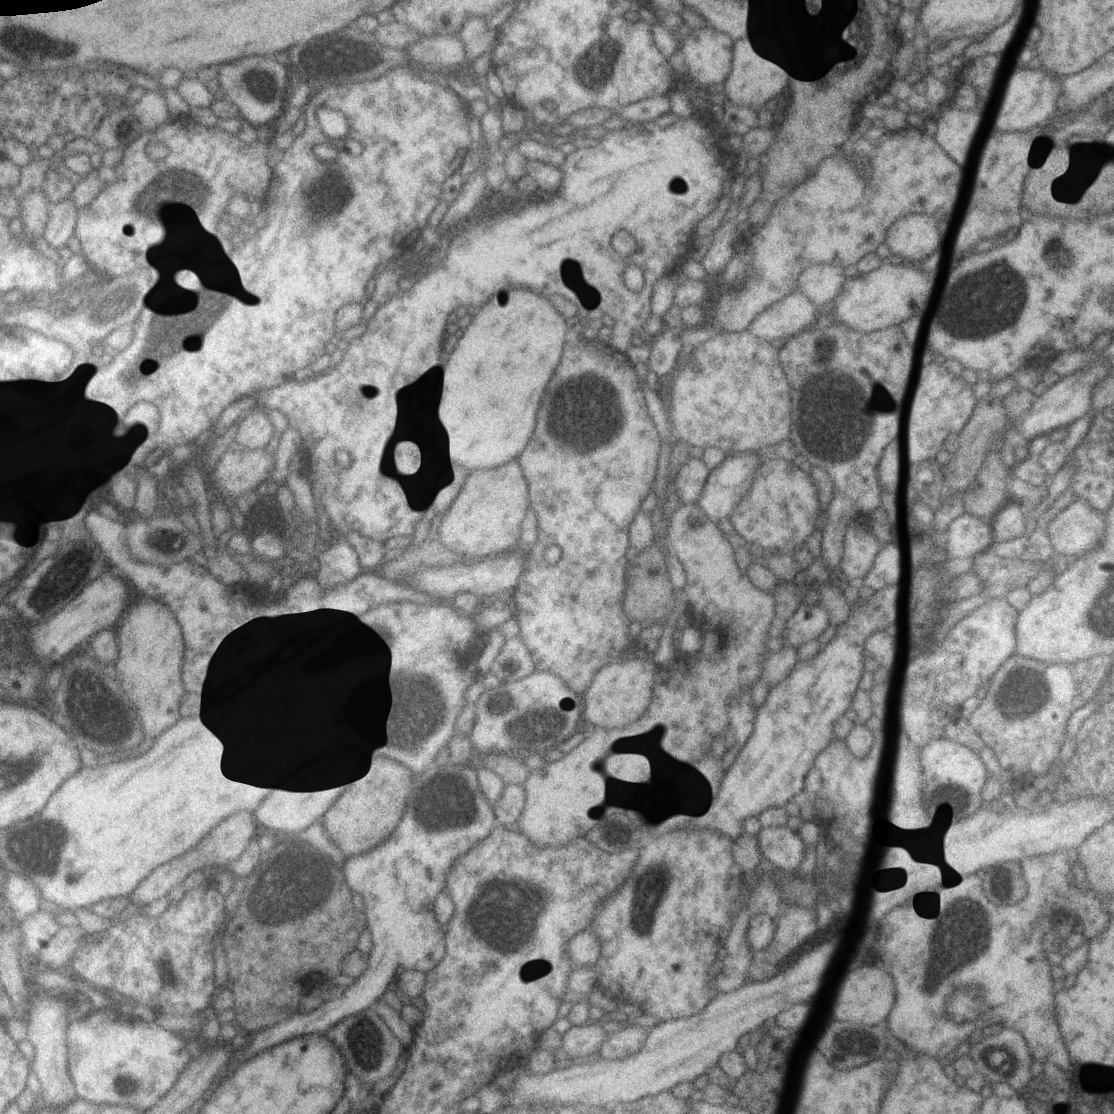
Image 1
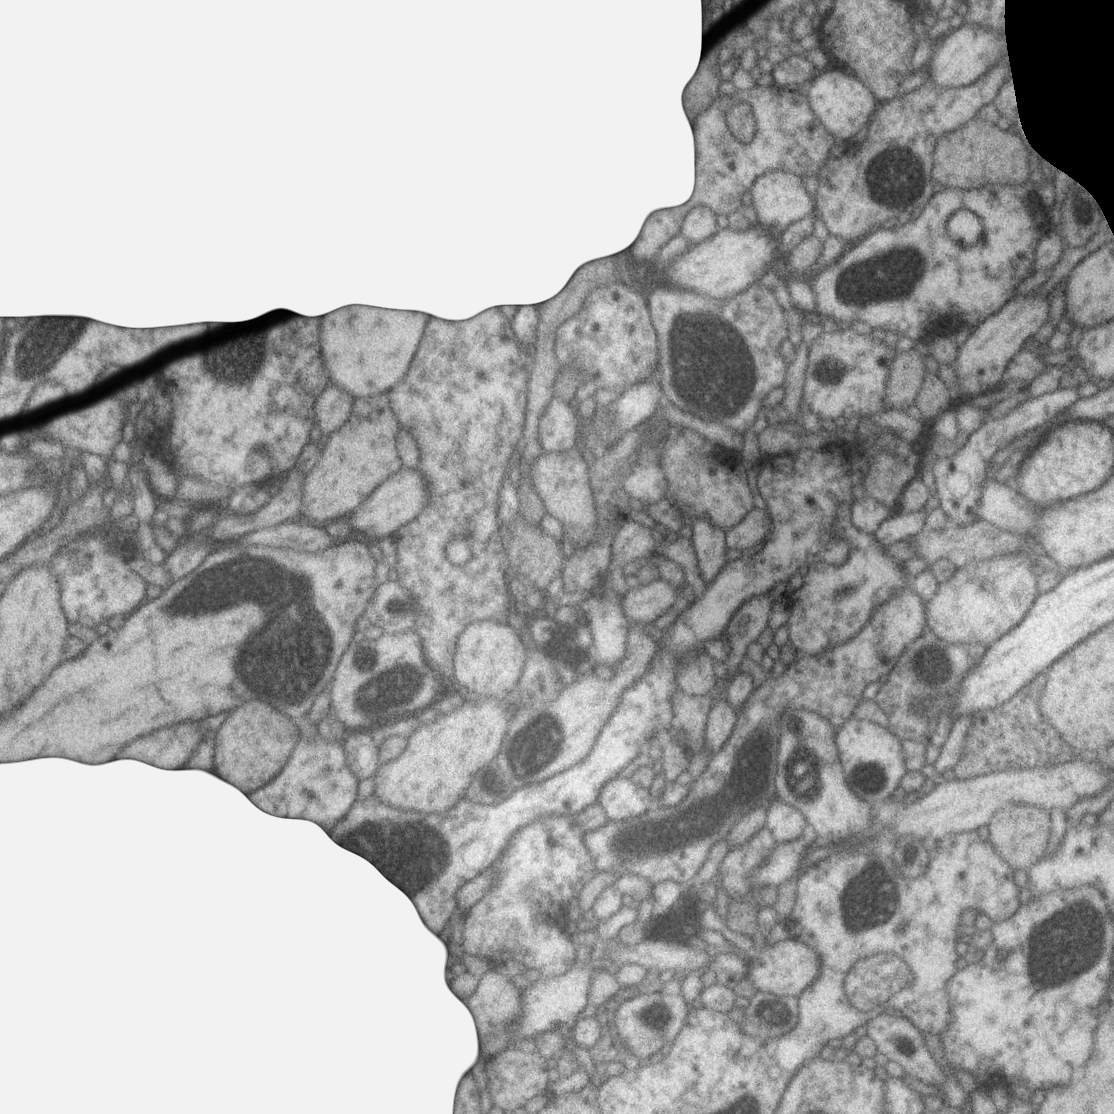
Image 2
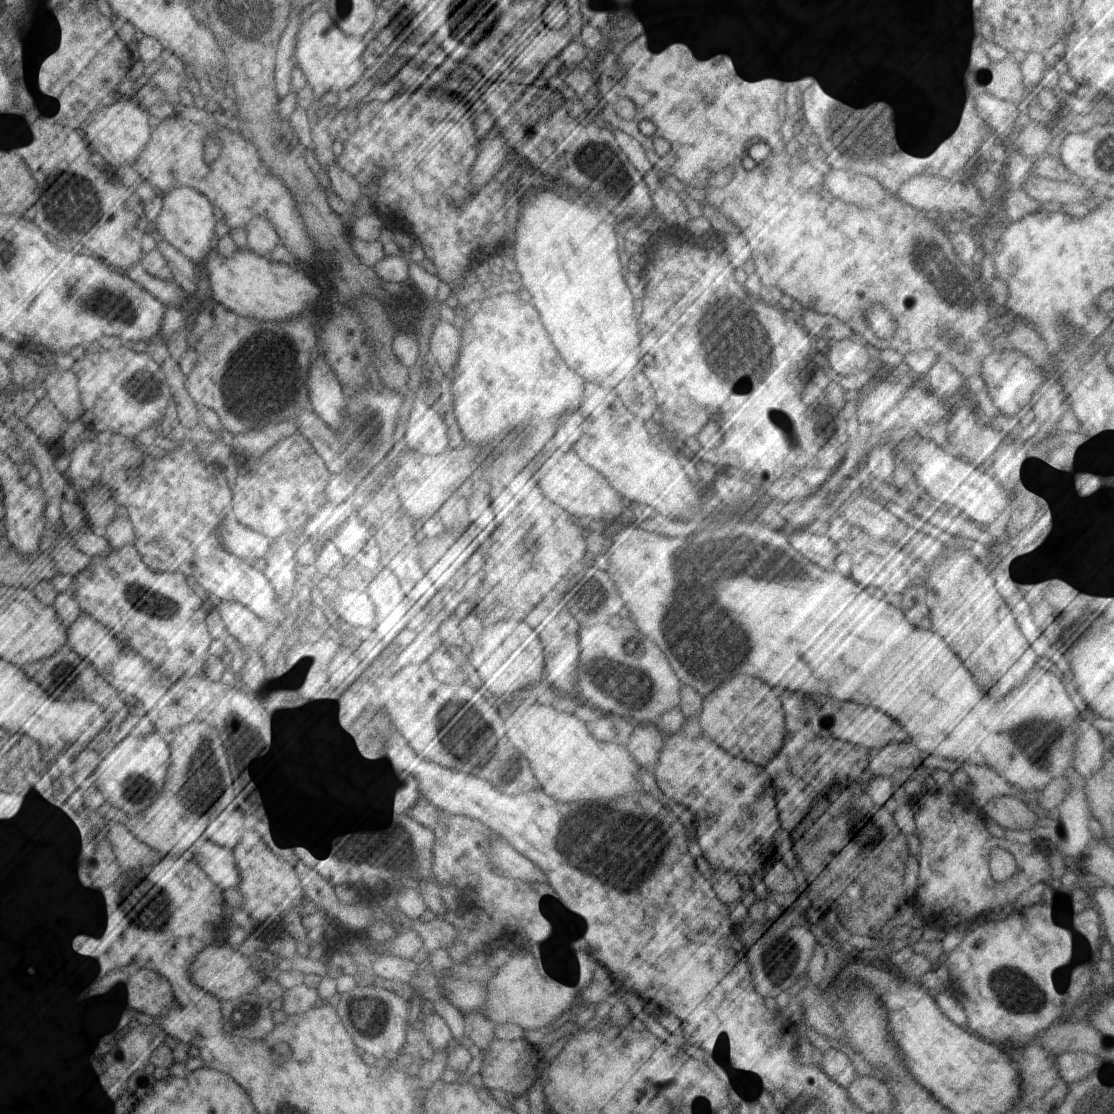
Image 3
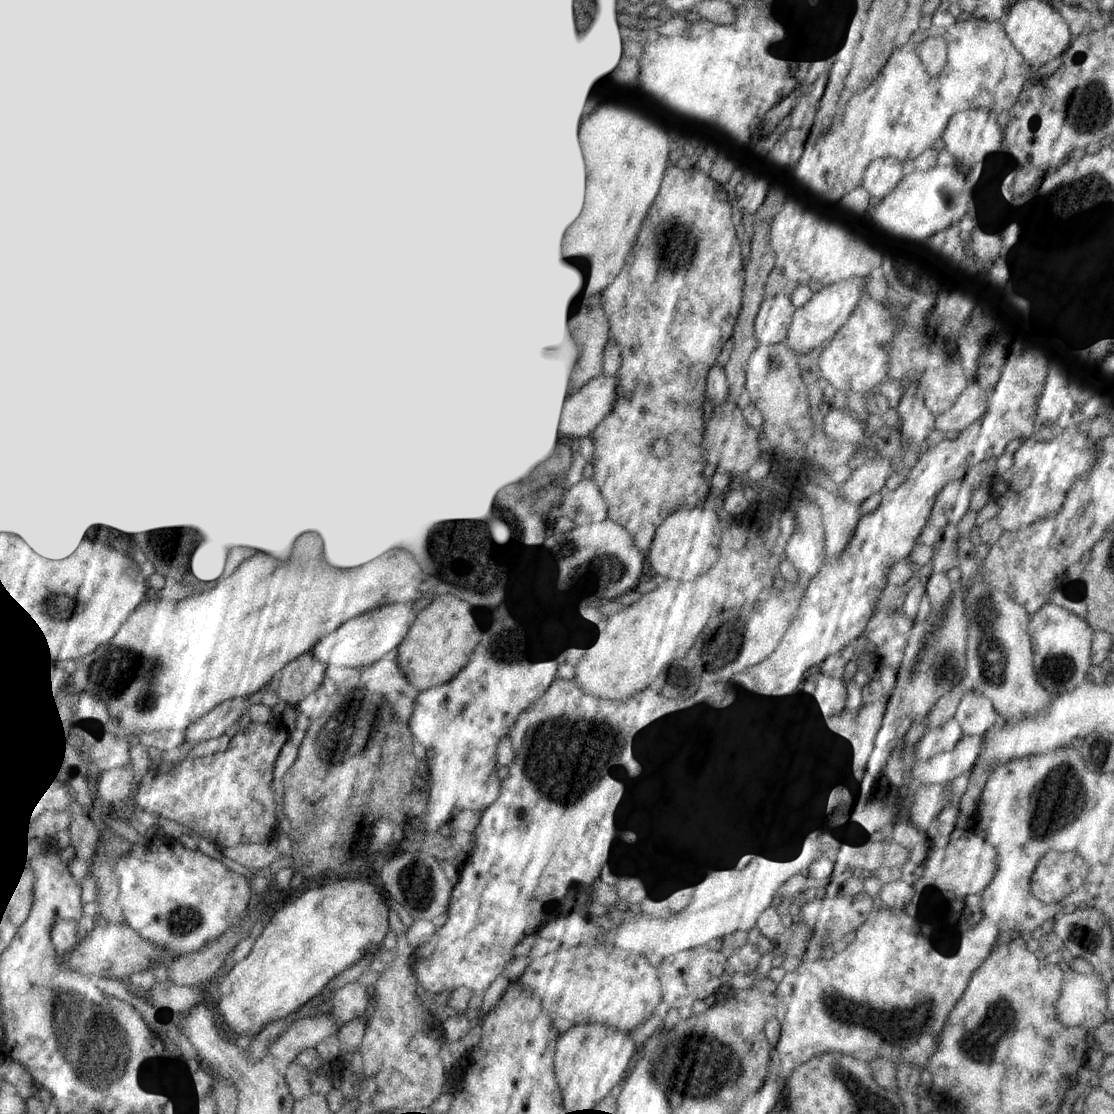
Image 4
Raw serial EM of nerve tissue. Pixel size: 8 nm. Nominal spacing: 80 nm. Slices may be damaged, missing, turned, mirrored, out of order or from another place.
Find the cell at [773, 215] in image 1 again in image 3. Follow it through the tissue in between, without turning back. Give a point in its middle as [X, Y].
[237, 181]

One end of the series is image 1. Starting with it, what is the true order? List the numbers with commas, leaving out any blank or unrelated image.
1, 4, 2, 3

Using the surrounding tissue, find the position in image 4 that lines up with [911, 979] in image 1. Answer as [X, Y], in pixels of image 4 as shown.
[1006, 852]

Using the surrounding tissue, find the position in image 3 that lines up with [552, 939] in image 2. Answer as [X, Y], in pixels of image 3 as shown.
[466, 930]

